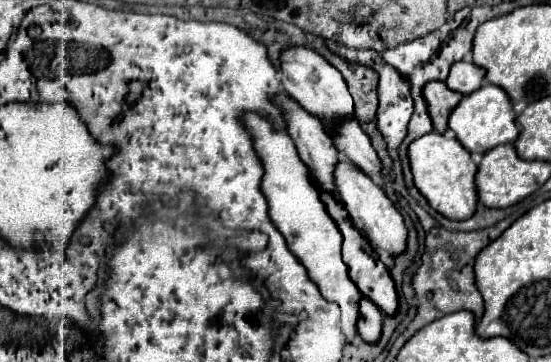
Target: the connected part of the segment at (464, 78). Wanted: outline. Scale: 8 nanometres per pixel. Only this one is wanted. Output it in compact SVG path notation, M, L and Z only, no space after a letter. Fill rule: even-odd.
M461 60L461 62L455 62L451 66L451 72L445 80L445 84L455 90L455 92L461 92L463 96L465 94L471 94L475 90L481 88L483 84L483 70L479 66L475 66L473 62L467 62L467 60Z

